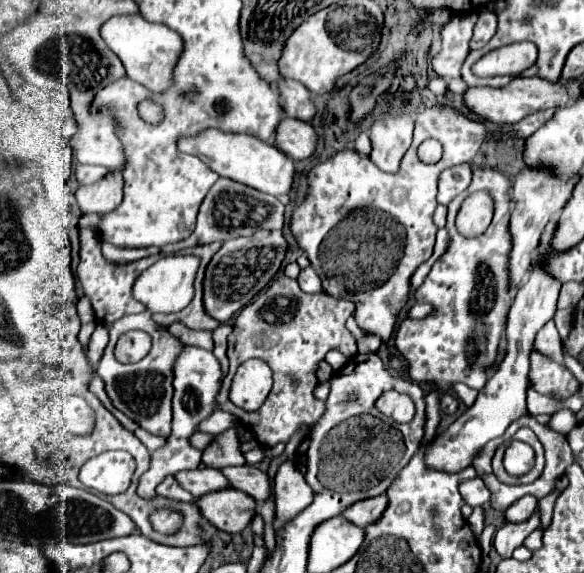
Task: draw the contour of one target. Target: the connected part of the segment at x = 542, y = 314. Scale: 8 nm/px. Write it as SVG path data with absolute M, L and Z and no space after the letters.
M537 266L529 272L529 278L523 286L519 286L513 306L509 310L507 320L507 352L503 362L487 380L485 388L479 392L475 404L467 408L443 434L439 434L429 450L427 450L427 464L443 470L443 472L459 472L473 464L473 458L483 450L483 446L503 436L511 422L529 414L525 406L527 388L529 388L529 358L535 350L535 334L555 316L557 312L557 298L559 298L561 284L553 280L545 270L537 270Z

